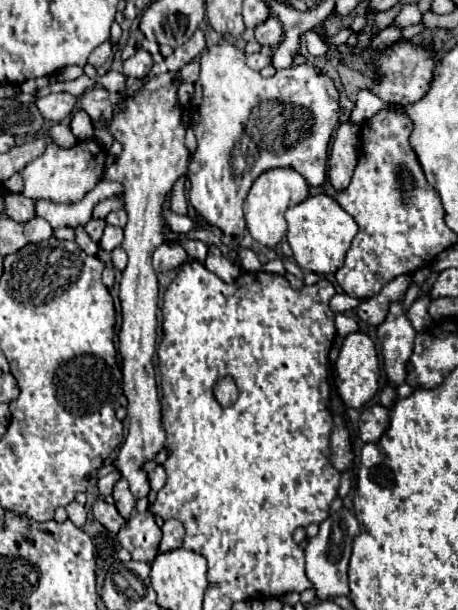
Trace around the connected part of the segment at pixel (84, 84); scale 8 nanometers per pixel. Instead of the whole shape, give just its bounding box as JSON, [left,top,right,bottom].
[34,74,95,98]

